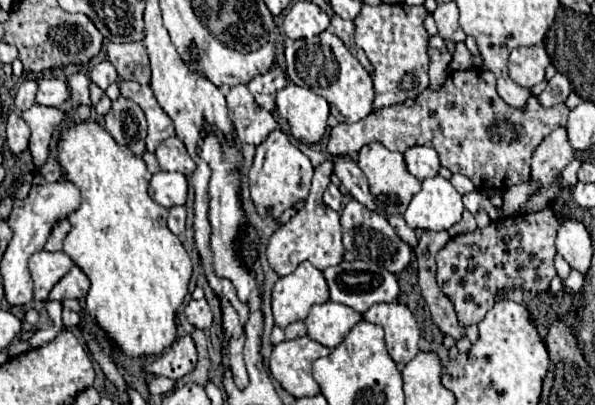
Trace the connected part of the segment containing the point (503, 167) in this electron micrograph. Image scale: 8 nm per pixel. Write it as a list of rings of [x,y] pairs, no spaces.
[[[488,69],[452,71],[446,83],[436,89],[424,89],[412,107],[390,105],[372,111],[358,123],[338,123],[330,131],[328,153],[356,153],[372,141],[384,143],[390,151],[406,151],[414,145],[432,147],[440,155],[442,167],[466,175],[480,191],[504,191],[530,179],[530,159],[542,139],[566,125],[568,107],[564,103],[542,107],[532,95],[522,109],[514,109],[498,97],[496,77]]]

